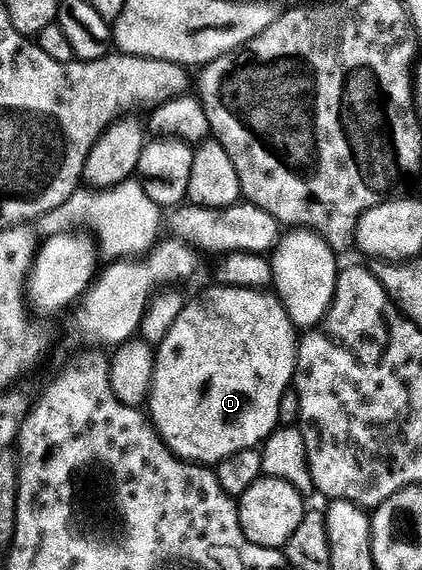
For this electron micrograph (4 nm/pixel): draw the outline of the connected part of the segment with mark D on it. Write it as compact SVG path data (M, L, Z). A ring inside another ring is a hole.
M214 286L208 292L200 294L196 300L191 300L179 312L179 317L171 324L171 329L163 336L159 348L155 352L155 369L153 370L153 382L151 383L151 395L149 397L149 419L154 424L159 437L167 444L167 449L172 455L186 461L188 464L200 464L202 466L218 466L224 460L239 452L258 449L264 440L268 440L271 433L280 427L279 411L281 410L281 398L287 388L292 387L295 378L295 357L297 355L297 329L289 314L283 309L283 303L278 296L270 291L253 292L244 288L225 288Z

